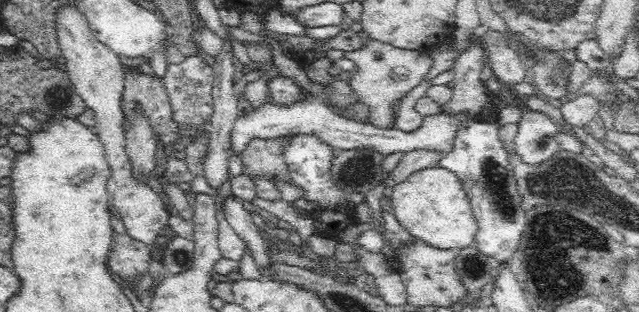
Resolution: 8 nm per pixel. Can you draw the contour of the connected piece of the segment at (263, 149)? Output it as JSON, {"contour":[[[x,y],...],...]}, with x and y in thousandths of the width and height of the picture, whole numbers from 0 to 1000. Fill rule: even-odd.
{"contour":[[[441,442],[396,449],[379,487],[377,516],[380,554],[391,561],[410,561],[416,574],[452,580],[452,561],[444,545],[444,510],[440,497],[443,471]]]}

